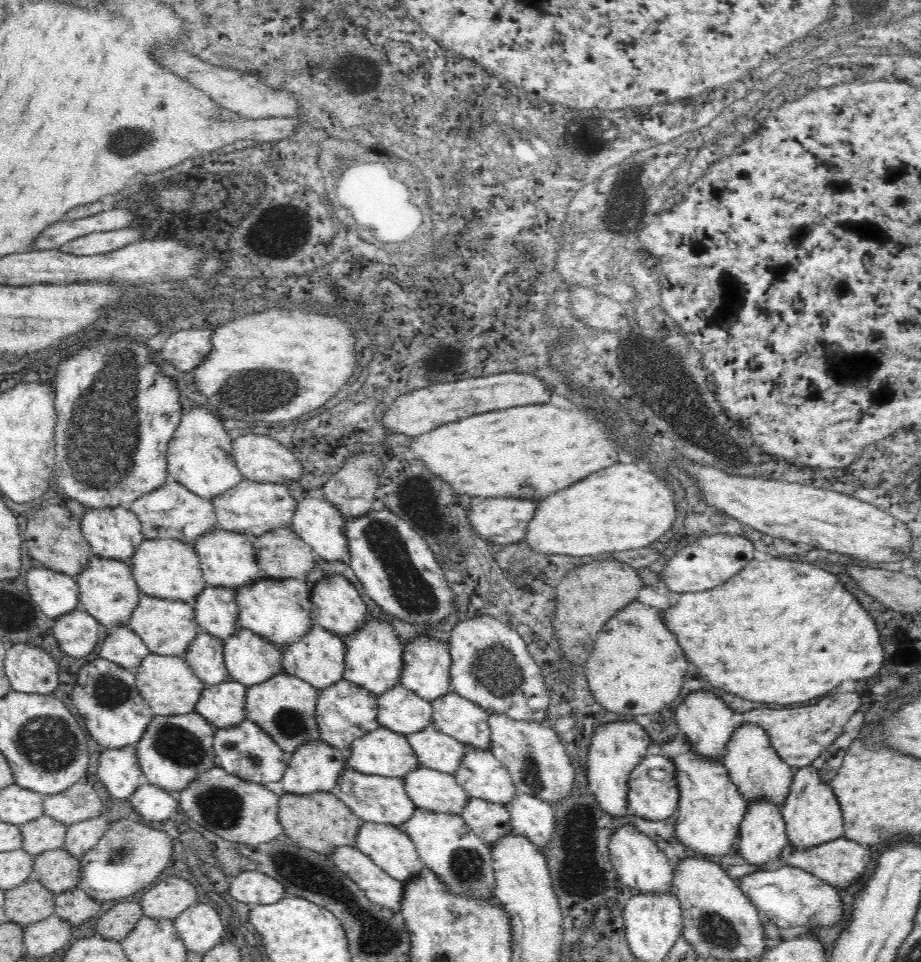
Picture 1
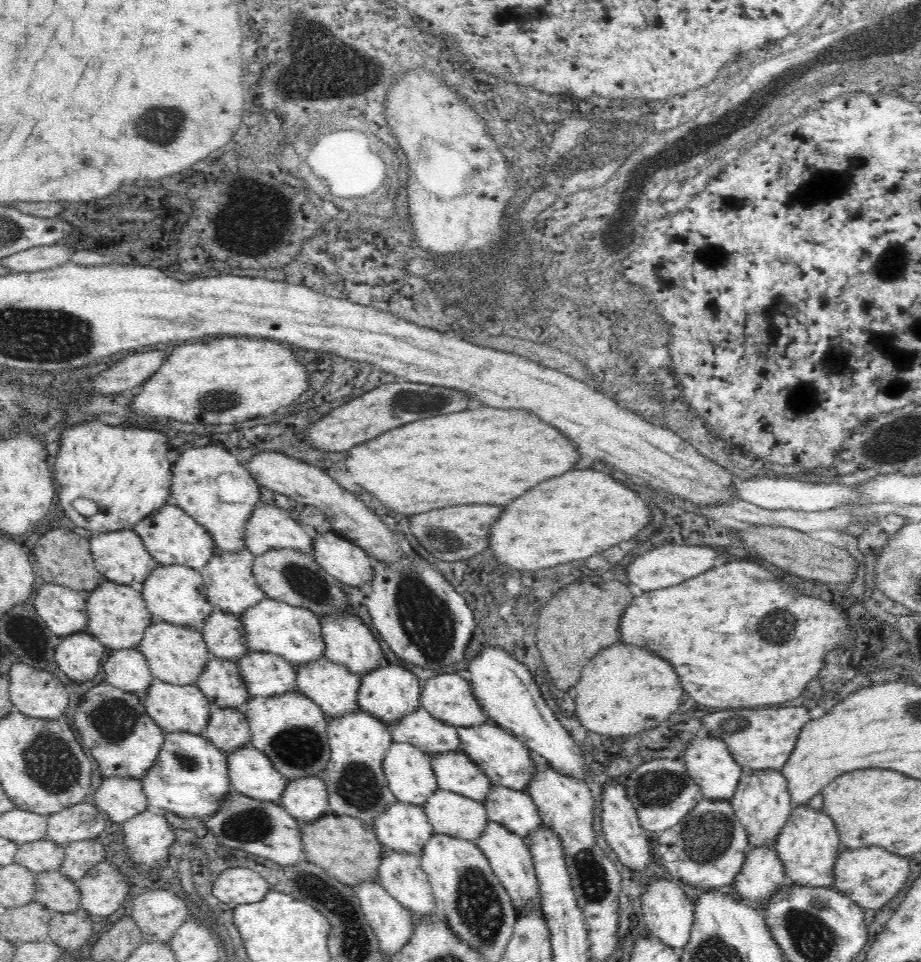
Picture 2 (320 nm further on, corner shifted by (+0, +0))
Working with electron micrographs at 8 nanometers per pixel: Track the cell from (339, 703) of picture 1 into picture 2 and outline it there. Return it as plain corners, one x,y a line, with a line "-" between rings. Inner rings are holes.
361,709
348,712
338,720
328,719
327,736
330,745
330,760
321,773
329,794
327,814
353,816
364,822
373,822
376,816
384,814
397,798
389,789
382,770
384,756
394,742
392,729
381,720

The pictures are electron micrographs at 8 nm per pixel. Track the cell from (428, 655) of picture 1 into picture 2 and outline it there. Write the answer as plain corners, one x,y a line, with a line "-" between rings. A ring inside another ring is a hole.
463,673
434,674
432,678
428,678
424,688
421,688
420,702
432,716
457,728
472,728
490,721
478,704
470,679

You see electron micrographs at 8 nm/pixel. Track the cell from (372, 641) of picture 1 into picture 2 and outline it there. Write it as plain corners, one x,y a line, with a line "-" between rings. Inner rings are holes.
385,662
380,668
362,676
358,706
362,712
367,712
384,724
390,725
421,707
420,692
419,678
413,672
410,672
404,665
400,667
400,665

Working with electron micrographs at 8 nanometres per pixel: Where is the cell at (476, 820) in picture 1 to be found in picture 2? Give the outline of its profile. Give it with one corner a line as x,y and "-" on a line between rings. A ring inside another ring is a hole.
489,820
477,845
487,856
494,874
500,879
502,886
509,894
517,918
520,918
520,914
524,910
538,910
538,908
541,908
538,879
534,870
530,849
524,838
514,834
512,830
504,828
501,824

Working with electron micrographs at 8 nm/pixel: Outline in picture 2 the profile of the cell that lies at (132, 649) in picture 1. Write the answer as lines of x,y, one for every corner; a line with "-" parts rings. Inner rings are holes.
136,648
112,651
103,666
106,683
126,692
144,694
155,681
147,658

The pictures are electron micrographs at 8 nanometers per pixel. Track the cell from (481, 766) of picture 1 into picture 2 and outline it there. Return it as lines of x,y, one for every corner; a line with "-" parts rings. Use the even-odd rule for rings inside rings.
490,784
490,792
484,800
487,817
525,840
540,828
543,820
527,792

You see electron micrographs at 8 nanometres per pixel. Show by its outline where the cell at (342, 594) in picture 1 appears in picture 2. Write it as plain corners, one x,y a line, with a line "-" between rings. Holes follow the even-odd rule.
350,609
346,612
320,617
320,622
322,625
321,633
325,642
324,655
330,662
339,664
361,677
385,664
377,638
372,635
361,618
357,614
353,614

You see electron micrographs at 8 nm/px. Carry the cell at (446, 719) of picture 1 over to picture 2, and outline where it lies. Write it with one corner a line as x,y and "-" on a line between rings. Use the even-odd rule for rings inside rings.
491,721
472,728
457,728
461,750
466,753
489,777
491,784
499,784
518,792
525,792
534,771
533,753
515,736
502,730

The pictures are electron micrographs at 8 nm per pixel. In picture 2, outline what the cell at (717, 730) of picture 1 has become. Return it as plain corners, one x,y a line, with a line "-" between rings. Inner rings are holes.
704,734
695,738
690,740
683,756
688,774
700,785
706,800
731,800
742,776
742,767
733,759
724,740

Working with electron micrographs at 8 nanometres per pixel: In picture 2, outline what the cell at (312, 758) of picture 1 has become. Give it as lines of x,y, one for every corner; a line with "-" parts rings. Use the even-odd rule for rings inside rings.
318,776
290,780
279,802
302,827
327,814
329,794
326,783

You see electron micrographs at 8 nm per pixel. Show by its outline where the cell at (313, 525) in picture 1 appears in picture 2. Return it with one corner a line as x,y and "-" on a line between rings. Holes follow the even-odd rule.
318,531
312,553
316,562
342,585
359,588
373,582
373,559
365,550
334,532

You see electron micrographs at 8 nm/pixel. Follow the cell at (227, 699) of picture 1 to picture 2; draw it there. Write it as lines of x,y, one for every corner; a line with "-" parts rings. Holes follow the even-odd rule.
220,708
218,712
211,714
201,736
227,755
247,746
251,740
244,711
233,708

